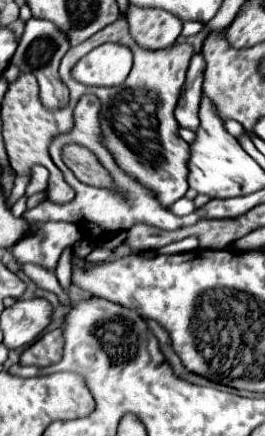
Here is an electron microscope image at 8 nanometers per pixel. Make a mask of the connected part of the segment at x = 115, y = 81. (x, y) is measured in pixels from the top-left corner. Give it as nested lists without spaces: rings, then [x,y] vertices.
[[[98,46],[88,52],[86,62],[72,68],[72,78],[86,86],[118,86],[132,68],[132,58],[126,54],[124,46]]]

